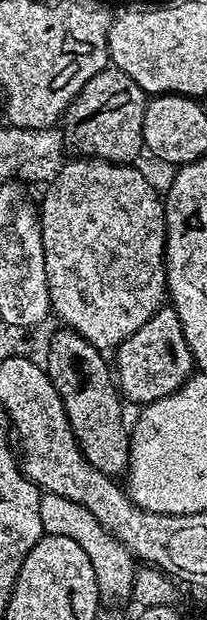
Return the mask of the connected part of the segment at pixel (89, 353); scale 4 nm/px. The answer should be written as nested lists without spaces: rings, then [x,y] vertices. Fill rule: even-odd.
[[[59,326],[51,336],[51,345],[47,348],[47,377],[53,382],[61,402],[65,406],[65,414],[69,418],[69,426],[79,443],[81,454],[101,474],[119,478],[127,471],[127,463],[131,457],[131,437],[129,424],[123,421],[124,401],[113,375],[112,365],[102,356],[100,349],[89,343],[81,334],[71,328]]]

